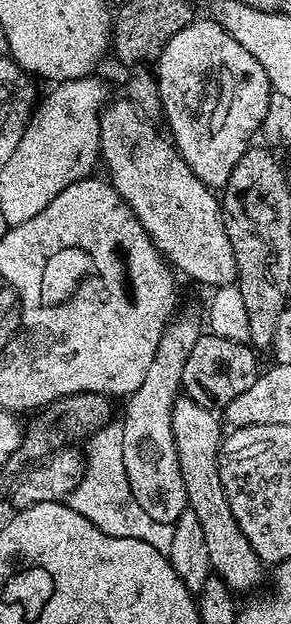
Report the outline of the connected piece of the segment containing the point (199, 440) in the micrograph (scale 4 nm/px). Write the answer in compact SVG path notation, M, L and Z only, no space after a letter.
M177 396L172 404L172 430L174 447L178 451L178 467L182 471L182 483L186 483L188 506L196 510L206 531L206 547L210 551L212 573L227 583L233 594L241 595L256 585L256 580L263 575L265 566L259 555L250 547L246 535L238 527L218 475L218 455L222 432L222 421L204 405L199 405L192 397Z

